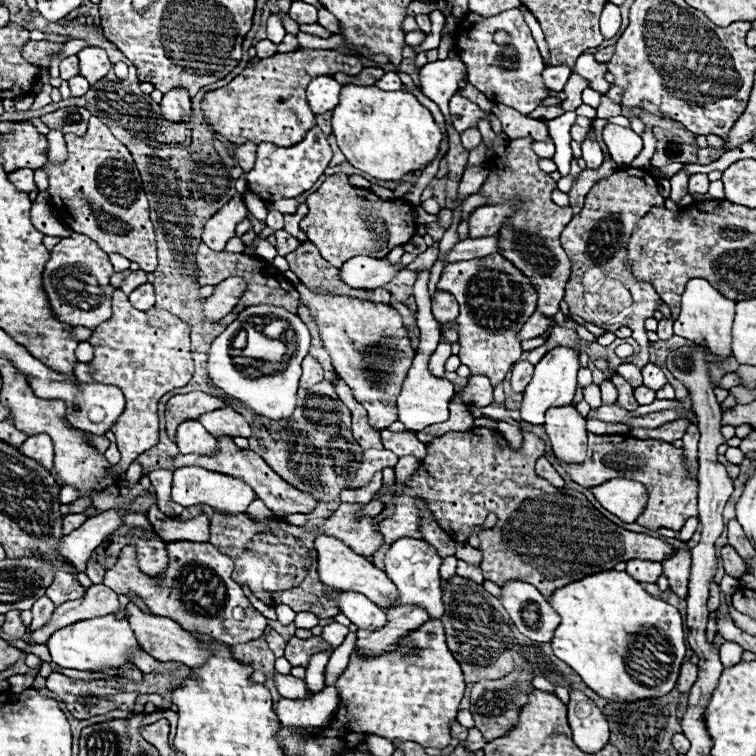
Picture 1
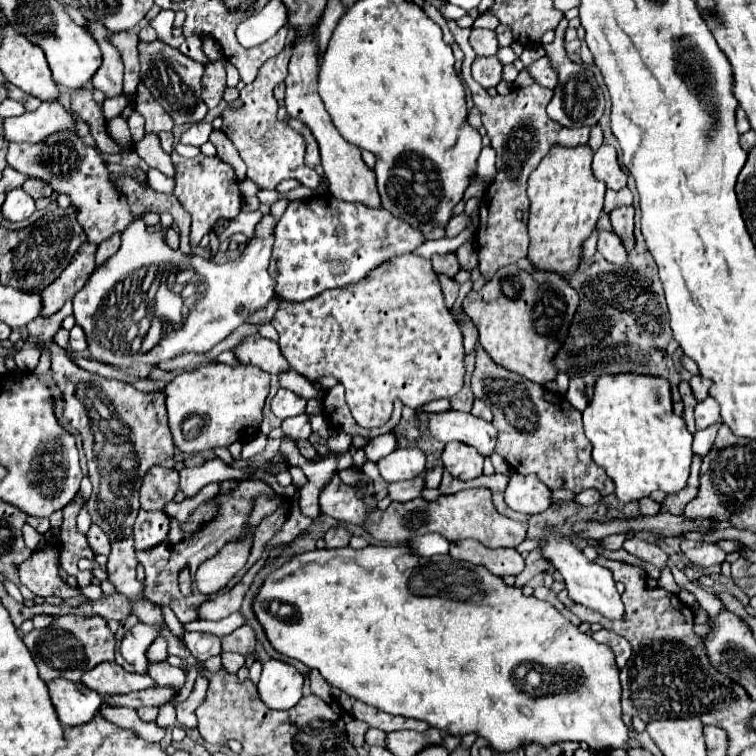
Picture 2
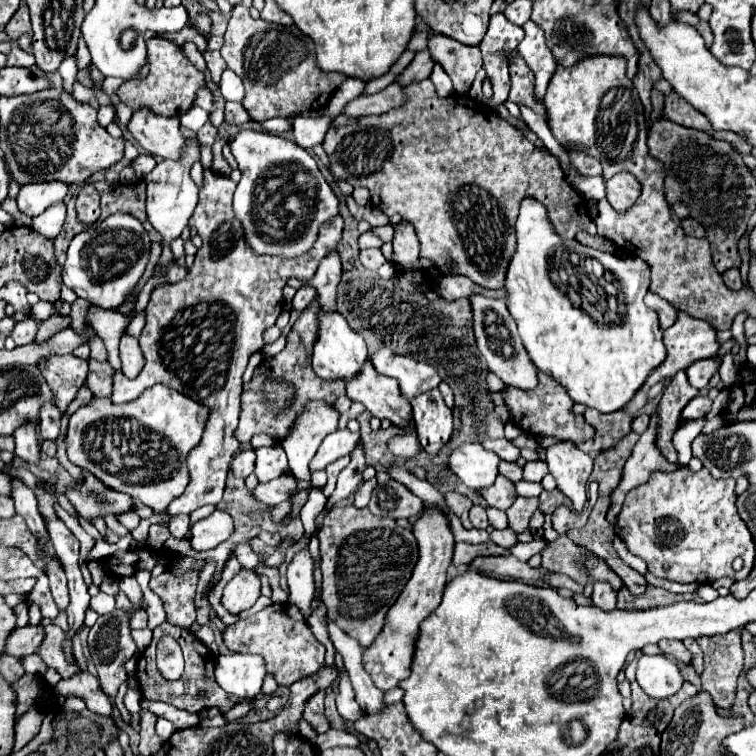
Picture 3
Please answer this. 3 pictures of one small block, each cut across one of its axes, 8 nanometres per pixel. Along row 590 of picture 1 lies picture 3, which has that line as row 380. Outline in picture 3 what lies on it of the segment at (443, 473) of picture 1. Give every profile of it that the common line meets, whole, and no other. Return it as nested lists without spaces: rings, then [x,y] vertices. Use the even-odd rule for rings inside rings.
[[[540,372],[540,382],[534,390],[518,390],[518,388],[508,388],[506,392],[502,392],[506,406],[512,412],[512,420],[514,424],[518,424],[524,432],[534,434],[534,436],[556,436],[562,440],[572,440],[572,442],[584,442],[590,436],[594,436],[594,428],[590,424],[586,424],[586,420],[582,416],[574,416],[572,414],[572,400],[568,396],[568,392],[552,380],[552,376]]]

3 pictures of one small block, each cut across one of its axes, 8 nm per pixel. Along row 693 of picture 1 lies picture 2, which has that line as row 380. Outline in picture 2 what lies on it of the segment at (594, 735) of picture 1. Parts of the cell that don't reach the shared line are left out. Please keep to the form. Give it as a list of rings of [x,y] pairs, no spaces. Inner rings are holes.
[[[572,378],[570,380],[570,388],[568,388],[568,392],[566,392],[566,400],[574,406],[574,408],[578,408],[578,410],[584,410],[586,408],[586,396],[584,396],[584,382],[582,382],[582,378]]]

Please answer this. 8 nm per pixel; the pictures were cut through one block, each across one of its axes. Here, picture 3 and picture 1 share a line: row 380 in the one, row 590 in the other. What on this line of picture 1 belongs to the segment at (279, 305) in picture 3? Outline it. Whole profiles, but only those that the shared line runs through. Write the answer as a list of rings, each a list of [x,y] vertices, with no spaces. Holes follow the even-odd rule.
[[[168,542],[170,564],[158,584],[138,572],[136,550],[126,546],[114,568],[105,573],[103,584],[120,596],[136,594],[152,614],[168,616],[190,632],[208,634],[226,644],[256,640],[266,628],[266,618],[248,602],[240,584],[232,580],[234,562],[210,542]]]

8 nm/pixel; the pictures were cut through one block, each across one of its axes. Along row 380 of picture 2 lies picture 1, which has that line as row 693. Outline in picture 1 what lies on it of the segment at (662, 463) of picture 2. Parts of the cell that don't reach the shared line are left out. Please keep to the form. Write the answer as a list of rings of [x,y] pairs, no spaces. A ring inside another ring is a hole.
[[[600,572],[586,576],[578,582],[572,582],[554,592],[550,598],[550,606],[560,614],[562,622],[554,632],[552,650],[554,654],[566,662],[582,680],[584,684],[594,690],[598,696],[614,700],[614,702],[638,702],[646,698],[660,698],[666,696],[678,680],[680,664],[684,662],[684,630],[682,630],[682,616],[680,612],[660,598],[652,598],[640,582],[636,582],[626,572]],[[656,628],[674,648],[672,670],[666,682],[660,686],[644,686],[638,684],[626,670],[626,658],[630,654],[628,644],[634,642],[634,636]]]

